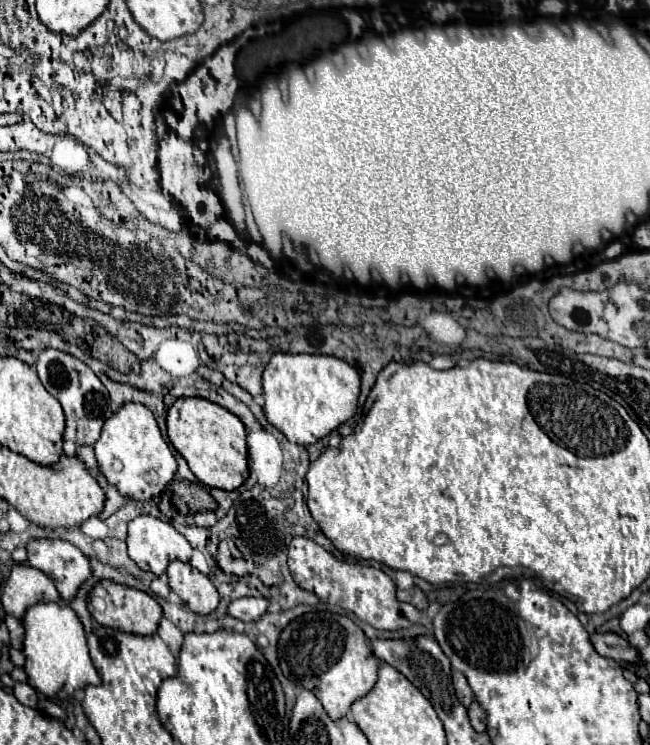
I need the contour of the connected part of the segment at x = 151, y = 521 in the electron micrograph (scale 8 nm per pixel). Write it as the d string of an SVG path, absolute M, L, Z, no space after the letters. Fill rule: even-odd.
M137 516L135 520L129 522L129 536L127 536L127 548L129 556L137 562L139 568L151 570L157 576L167 570L167 564L173 560L189 562L191 560L191 544L187 542L185 536L181 536L169 522L163 522L153 516Z

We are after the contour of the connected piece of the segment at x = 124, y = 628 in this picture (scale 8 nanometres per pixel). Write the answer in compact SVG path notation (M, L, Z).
M109 580L99 582L93 590L89 591L87 607L92 618L95 618L99 624L115 628L119 632L131 632L137 636L155 634L159 628L159 620L163 618L163 608L159 606L159 602L153 596L149 596L147 592L129 588L129 586L109 582Z

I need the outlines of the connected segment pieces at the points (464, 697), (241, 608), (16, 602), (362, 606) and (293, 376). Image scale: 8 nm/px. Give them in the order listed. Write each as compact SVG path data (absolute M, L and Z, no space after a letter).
M453 672L453 686L455 686L455 694L459 698L459 702L469 708L469 704L473 702L473 692L465 680L465 676L461 672Z
M237 598L229 604L229 614L243 620L243 622L255 622L259 620L269 608L269 598Z
M15 564L3 584L1 604L5 614L23 622L23 612L39 602L59 602L59 592L49 576L37 568Z
M295 536L291 540L289 568L291 568L293 580L301 588L315 592L323 602L329 602L353 612L359 620L371 624L373 628L399 630L421 622L421 612L415 606L397 602L395 582L383 570L359 564L359 562L335 558L331 552L327 552L323 546L319 546L309 538Z
M279 352L263 370L263 412L289 442L309 446L355 414L359 384L357 370L345 360L335 356Z

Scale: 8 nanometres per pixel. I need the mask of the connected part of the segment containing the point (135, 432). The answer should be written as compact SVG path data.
M129 402L117 414L113 414L105 422L101 438L93 448L101 474L119 490L121 496L131 500L145 502L159 496L163 488L173 480L173 474L177 470L177 462L161 436L153 412L143 404Z

